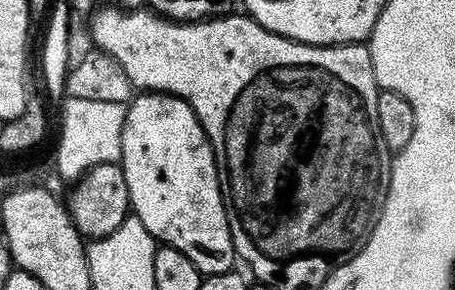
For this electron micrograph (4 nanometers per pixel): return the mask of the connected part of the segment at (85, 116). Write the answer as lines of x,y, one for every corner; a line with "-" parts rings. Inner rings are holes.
70,97
62,113
62,138
58,141
56,173
60,177
77,179
100,163
118,161
122,156
122,132
126,105
97,99

